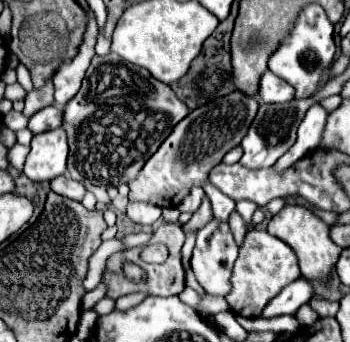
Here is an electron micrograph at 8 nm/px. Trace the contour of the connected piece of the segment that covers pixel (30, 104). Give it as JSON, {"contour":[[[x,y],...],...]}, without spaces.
{"contour":[[[52,77],[46,81],[46,85],[44,87],[40,87],[40,89],[34,89],[34,91],[30,91],[28,95],[26,95],[26,99],[24,99],[24,115],[26,117],[30,117],[30,115],[34,115],[38,109],[42,109],[42,107],[46,107],[46,105],[52,105],[54,103],[54,85],[52,85]]]}

